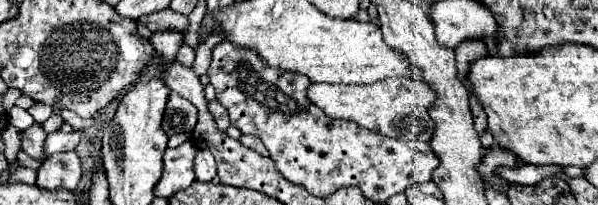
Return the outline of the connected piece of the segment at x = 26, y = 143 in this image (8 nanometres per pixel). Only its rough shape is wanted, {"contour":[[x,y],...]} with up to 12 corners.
{"contour":[[39,124],[21,130],[21,150],[31,158],[43,156],[47,132]]}

